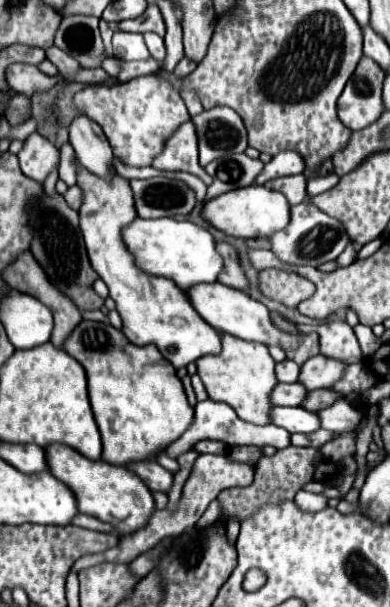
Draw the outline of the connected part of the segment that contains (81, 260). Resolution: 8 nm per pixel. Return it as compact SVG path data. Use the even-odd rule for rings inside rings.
M41 194L39 198L33 198L27 204L27 214L29 214L29 224L33 226L33 240L31 240L31 252L35 260L41 264L45 270L47 278L51 284L71 298L71 302L81 310L99 310L103 306L103 298L99 298L93 290L93 282L99 278L97 272L91 268L87 250L83 244L81 228L79 228L79 214L67 206L61 194L49 196Z

